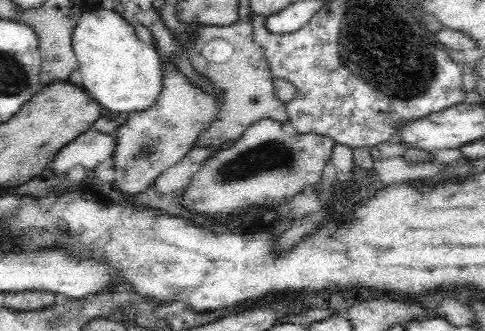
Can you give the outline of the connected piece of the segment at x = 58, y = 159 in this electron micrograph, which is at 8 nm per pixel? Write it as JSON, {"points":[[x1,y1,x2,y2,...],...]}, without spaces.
{"points":[[91,127,85,133,77,135,66,144,50,164,53,173,67,173,70,169,81,166,93,170,100,163,114,155,114,133,105,134]]}

